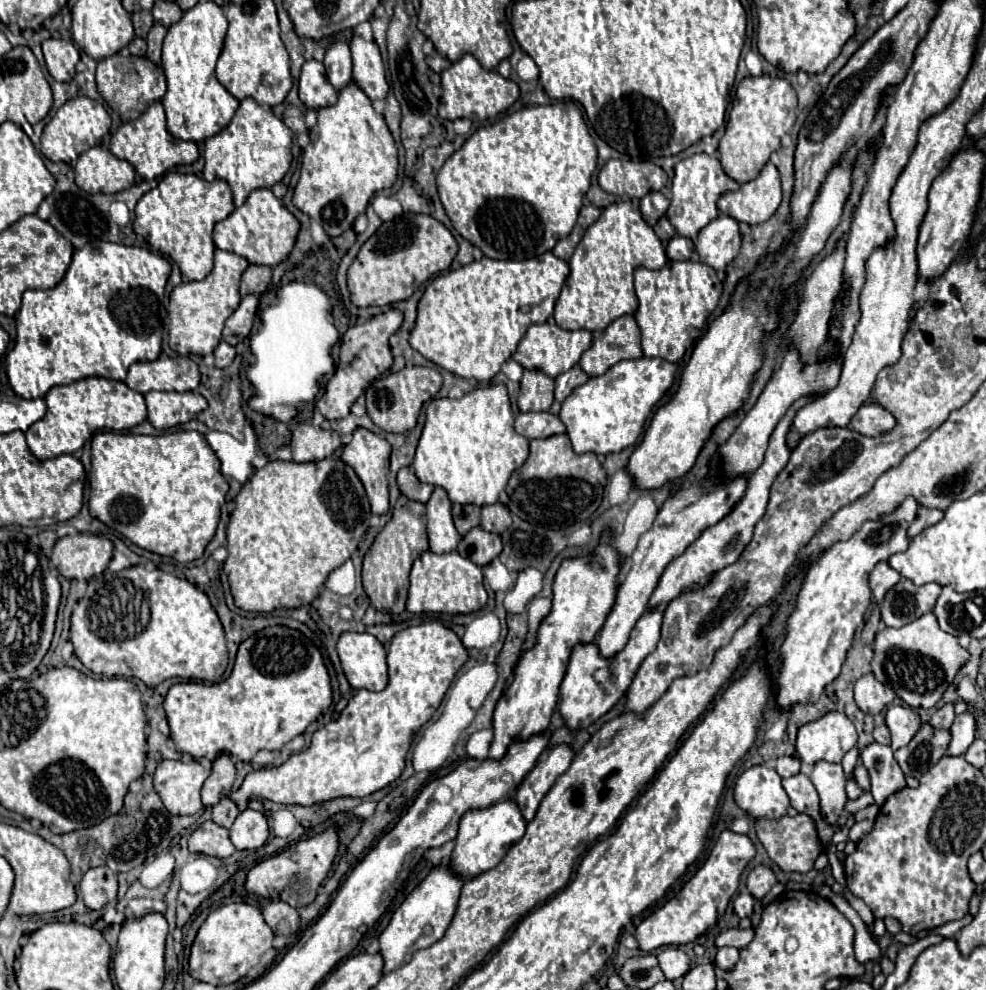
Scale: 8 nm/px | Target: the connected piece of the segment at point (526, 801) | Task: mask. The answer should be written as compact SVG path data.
M565 743L553 745L547 749L543 759L539 759L537 765L527 773L527 777L521 781L515 801L519 803L525 821L531 821L535 817L541 799L553 787L557 777L569 769L573 755L575 753L569 745Z

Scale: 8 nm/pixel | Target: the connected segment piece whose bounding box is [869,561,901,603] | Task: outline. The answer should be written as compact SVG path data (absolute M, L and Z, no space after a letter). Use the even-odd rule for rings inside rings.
M879 561L875 565L875 569L869 575L869 585L873 591L873 597L877 599L877 603L883 601L883 595L901 579L901 575L887 563L887 561Z

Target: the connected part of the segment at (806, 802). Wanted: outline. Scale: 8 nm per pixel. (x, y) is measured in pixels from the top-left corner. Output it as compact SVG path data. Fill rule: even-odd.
M803 773L783 779L783 789L787 791L791 799L791 807L795 807L799 813L807 813L813 819L821 819L819 811L819 795L811 783L811 779Z

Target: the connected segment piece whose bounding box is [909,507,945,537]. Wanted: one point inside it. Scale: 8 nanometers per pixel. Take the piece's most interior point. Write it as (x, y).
(926, 516)

